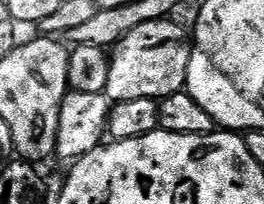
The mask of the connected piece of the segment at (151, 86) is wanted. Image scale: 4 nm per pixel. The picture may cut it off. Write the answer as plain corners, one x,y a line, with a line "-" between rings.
172,20
142,23
142,27
134,27
134,31
111,50
110,83
106,92
113,103
130,99
163,99
185,92
193,42
189,30
187,33

